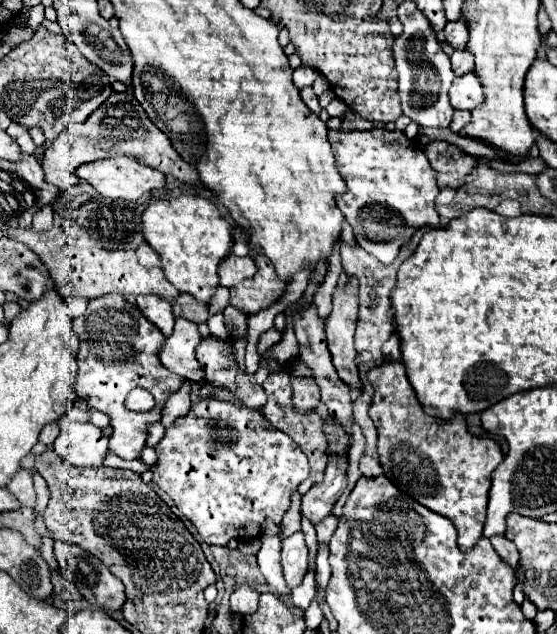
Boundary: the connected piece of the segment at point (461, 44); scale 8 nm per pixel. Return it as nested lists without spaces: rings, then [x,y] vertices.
[[[460,19],[458,23],[446,23],[446,27],[444,27],[444,41],[448,45],[452,45],[458,51],[464,51],[466,39],[468,39],[468,33],[466,33],[464,19]]]

